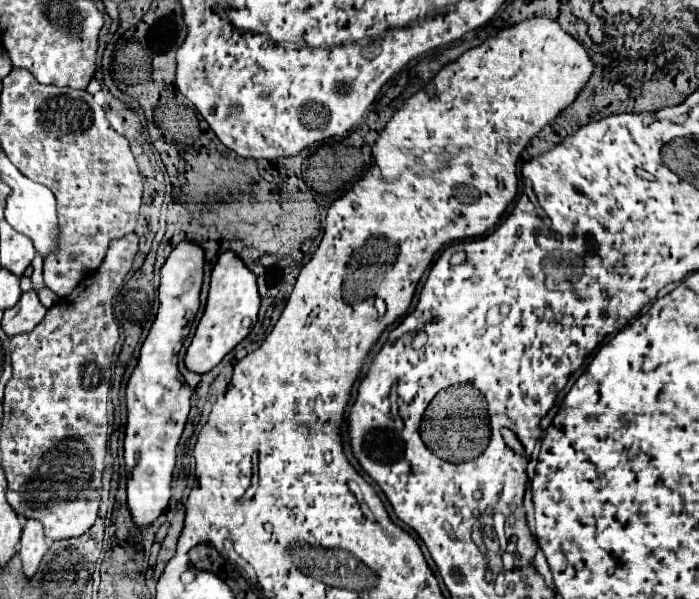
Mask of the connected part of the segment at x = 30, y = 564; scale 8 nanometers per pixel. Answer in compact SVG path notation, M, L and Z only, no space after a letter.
M27 519L21 541L19 541L19 555L23 561L23 573L27 579L31 579L37 573L37 567L43 559L43 555L49 549L49 541L43 535L43 525L35 519Z

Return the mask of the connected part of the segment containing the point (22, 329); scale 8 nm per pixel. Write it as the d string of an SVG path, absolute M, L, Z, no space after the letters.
M35 291L23 293L19 303L5 311L3 321L1 321L3 331L9 337L29 333L29 331L33 331L35 325L41 323L41 317L45 317L45 313L47 313L47 309L43 307L43 303L39 301Z

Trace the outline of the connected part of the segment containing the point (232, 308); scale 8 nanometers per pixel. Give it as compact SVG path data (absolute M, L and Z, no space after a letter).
M225 251L217 259L211 273L207 307L185 355L187 369L193 373L211 371L239 341L243 341L249 335L251 327L257 321L259 303L261 303L261 297L257 291L255 275L247 269L247 265L233 251Z

